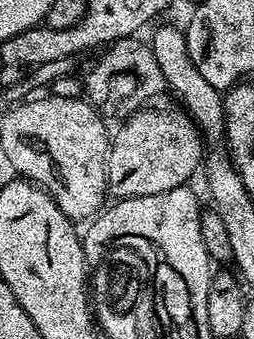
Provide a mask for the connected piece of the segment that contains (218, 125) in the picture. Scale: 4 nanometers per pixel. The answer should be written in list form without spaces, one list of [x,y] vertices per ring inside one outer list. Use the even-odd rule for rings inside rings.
[[[160,25],[152,33],[150,46],[154,55],[157,57],[158,66],[162,69],[167,88],[173,89],[181,97],[183,108],[188,115],[196,122],[197,128],[209,142],[224,141],[226,131],[226,115],[224,114],[224,93],[221,90],[210,87],[206,79],[194,67],[194,59],[190,59],[190,51],[186,47],[184,38],[185,30],[176,25]]]

